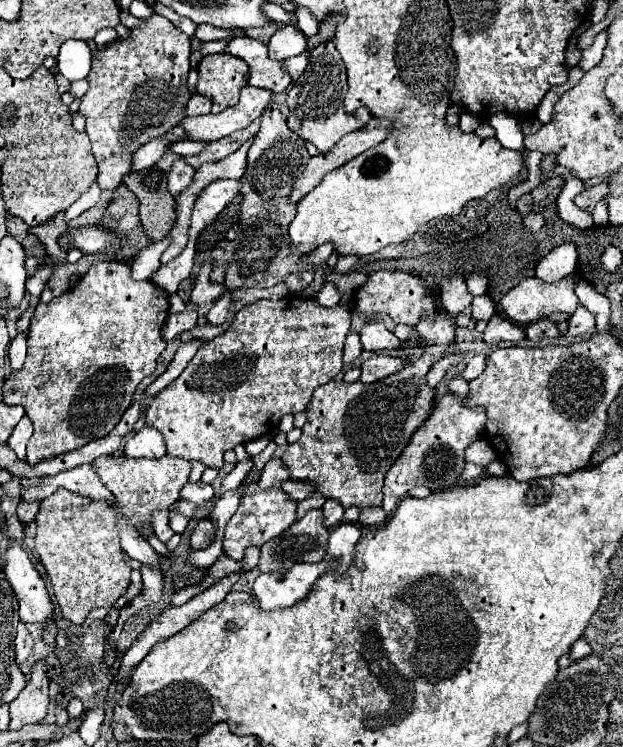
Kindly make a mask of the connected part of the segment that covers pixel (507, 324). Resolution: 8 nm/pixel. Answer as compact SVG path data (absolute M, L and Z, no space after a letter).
M494 315L488 321L487 327L483 333L485 342L489 345L498 344L503 341L520 341L526 337L524 329L518 327L514 321L502 317L502 315Z

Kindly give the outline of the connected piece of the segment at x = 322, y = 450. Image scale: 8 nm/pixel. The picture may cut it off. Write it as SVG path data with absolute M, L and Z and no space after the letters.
M436 311L434 317L420 317L420 323L416 325L416 339L410 341L406 347L410 349L408 359L412 365L408 369L402 369L400 373L394 373L392 377L386 377L384 381L364 385L360 381L346 383L340 379L332 379L326 385L316 387L306 413L308 421L302 427L302 437L288 445L282 459L290 469L290 479L302 479L302 481L314 481L316 491L320 491L326 499L338 499L344 507L356 505L356 507L378 507L382 503L382 485L384 475L400 457L406 441L410 439L410 433L420 427L420 423L428 417L428 411L432 407L436 391L426 385L426 373L432 367L434 361L438 361L446 351L448 345L454 343L454 317L444 311Z

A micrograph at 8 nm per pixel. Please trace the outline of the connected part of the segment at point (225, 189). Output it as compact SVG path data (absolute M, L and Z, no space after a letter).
M220 179L214 181L212 185L208 185L196 205L194 205L194 211L192 211L192 219L190 219L190 241L186 245L186 249L194 249L196 247L196 241L198 241L198 235L202 233L204 227L208 227L218 215L220 211L237 196L241 188L240 180L232 179Z

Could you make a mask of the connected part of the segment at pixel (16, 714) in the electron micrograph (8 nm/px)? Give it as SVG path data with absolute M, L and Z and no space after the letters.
M38 661L32 667L32 673L26 681L26 687L20 691L20 695L10 703L10 729L20 729L28 723L40 723L48 713L48 667Z

